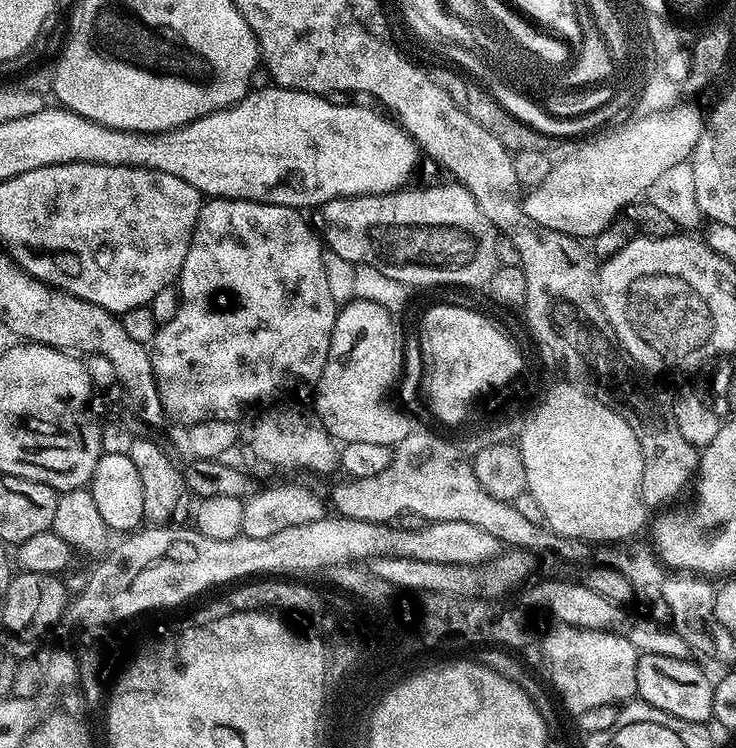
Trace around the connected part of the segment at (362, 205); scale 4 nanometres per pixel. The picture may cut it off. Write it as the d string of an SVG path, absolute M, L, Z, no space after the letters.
M459 182L451 183L440 184L434 188L405 186L394 192L377 192L374 196L340 196L337 200L330 200L322 208L322 212L324 212L323 243L329 251L338 254L338 258L346 258L346 262L354 265L369 264L375 266L377 270L382 270L382 274L387 274L389 278L398 278L398 282L409 285L413 289L431 288L432 290L443 285L464 285L470 288L480 288L488 281L490 274L494 274L494 270L498 266L495 254L498 233L493 224L486 218L486 214L482 214L482 210L478 210L478 202L474 202L474 198L468 193L467 188Z

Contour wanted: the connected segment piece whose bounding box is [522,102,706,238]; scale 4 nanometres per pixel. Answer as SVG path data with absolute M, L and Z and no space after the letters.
M682 102L673 103L671 106L664 106L659 111L652 111L648 114L645 120L640 120L640 123L631 123L629 125L622 125L615 130L605 131L605 136L600 136L597 140L592 140L589 144L584 144L573 147L571 151L567 153L563 158L560 158L553 165L548 176L540 184L536 185L528 192L528 197L523 197L522 203L524 206L524 212L530 214L530 218L534 218L534 222L538 222L542 226L546 226L550 230L558 230L562 234L567 236L574 236L577 238L585 238L584 236L596 236L599 232L604 232L612 224L612 219L616 215L623 213L627 209L628 205L635 204L647 193L650 182L654 182L654 178L658 178L665 170L670 170L670 166L678 166L678 162L688 160L692 155L692 151L696 149L696 143L702 133L704 133L704 125L706 123L705 113L699 112L692 104L682 104Z

